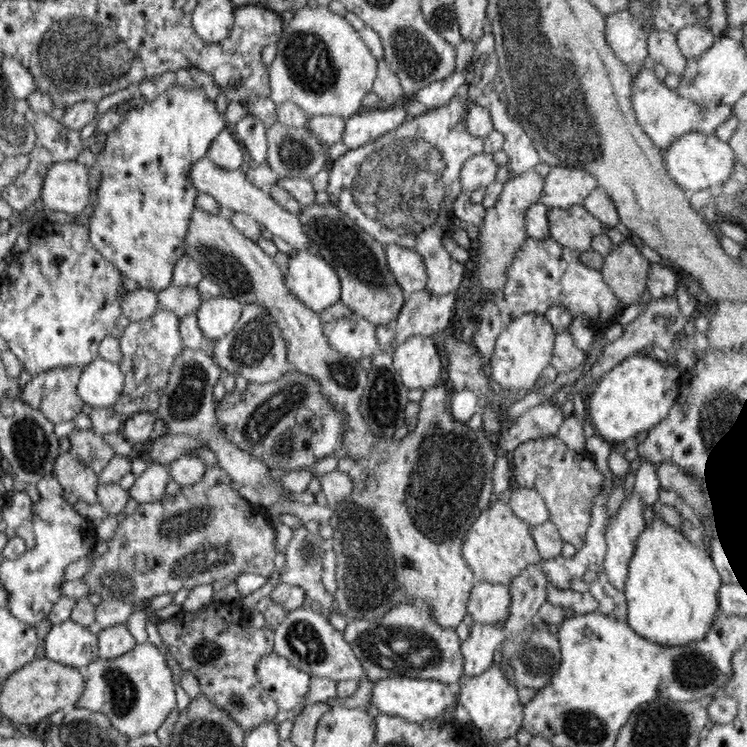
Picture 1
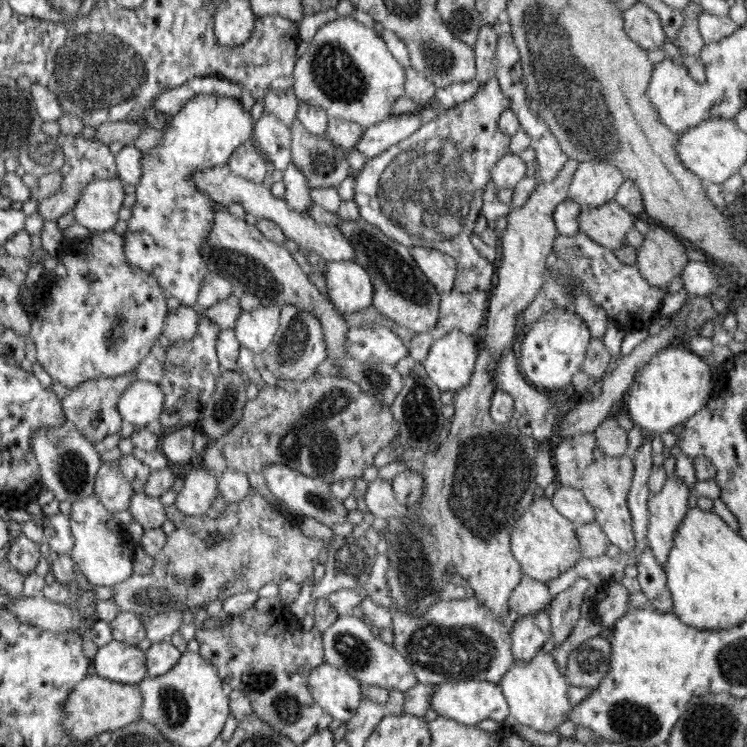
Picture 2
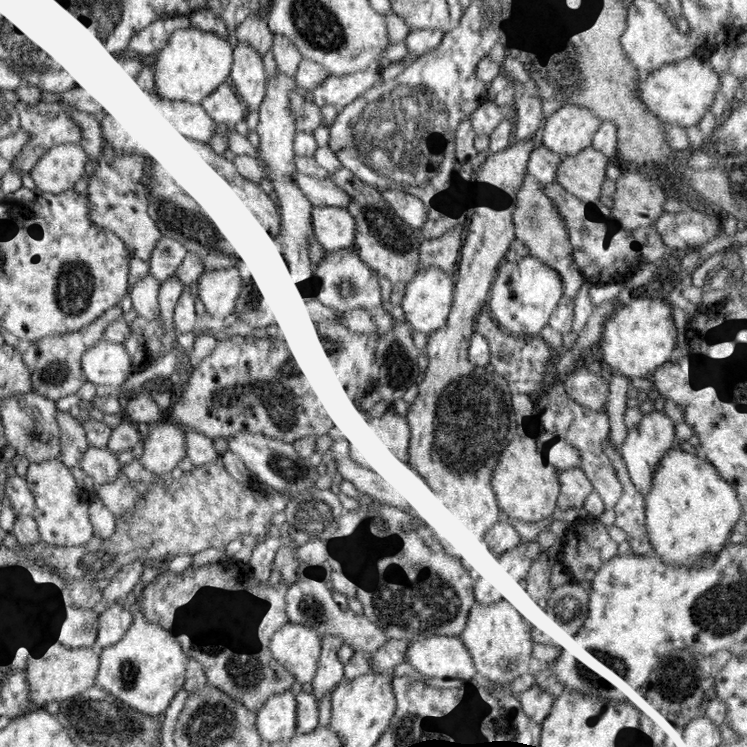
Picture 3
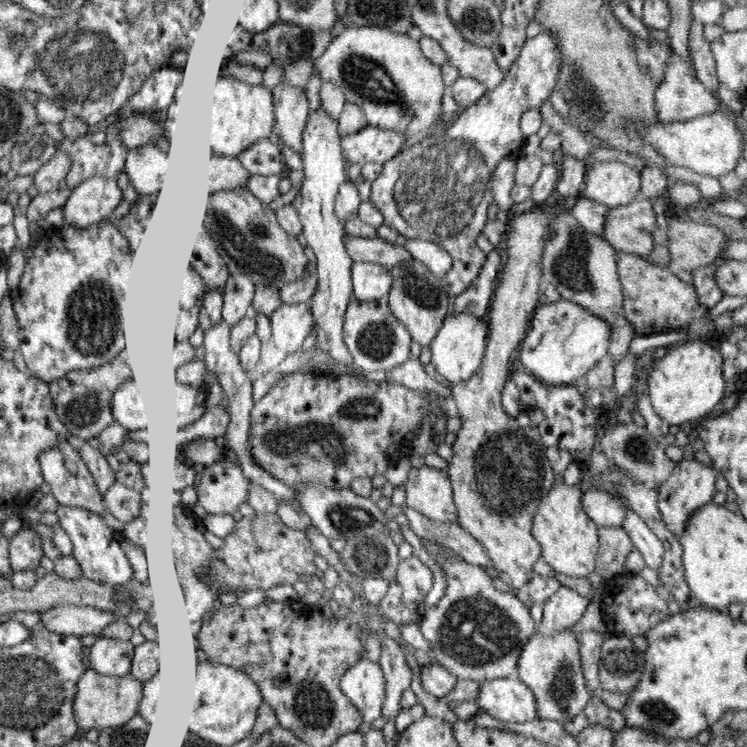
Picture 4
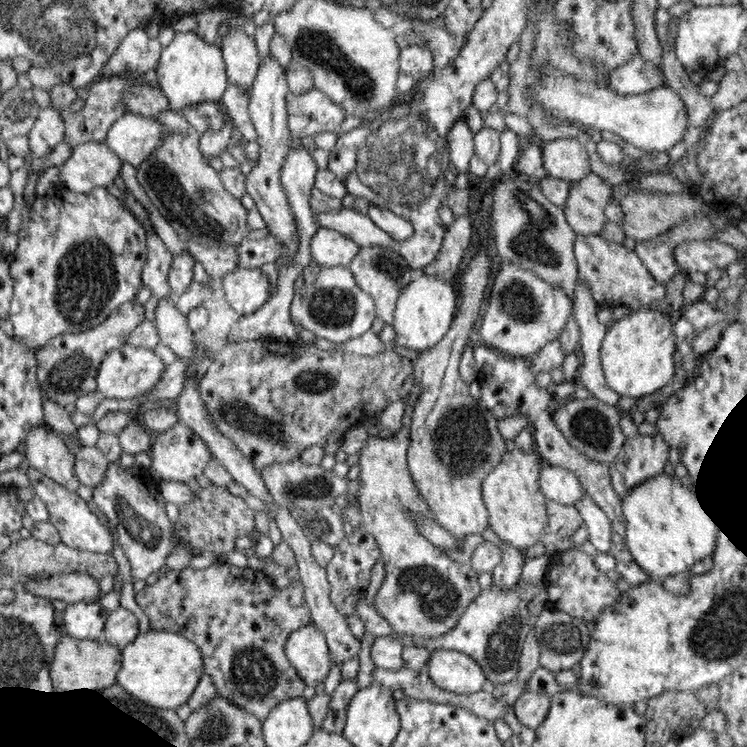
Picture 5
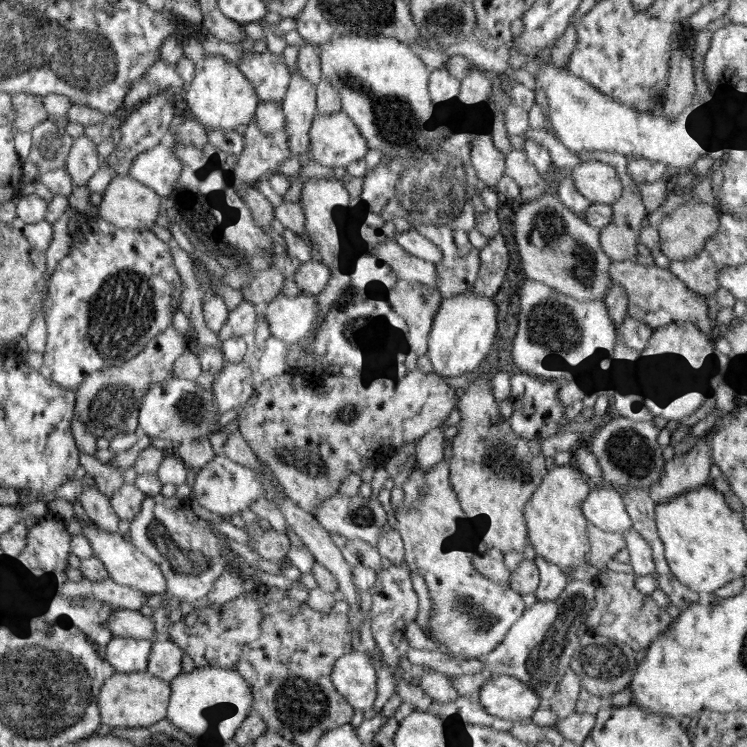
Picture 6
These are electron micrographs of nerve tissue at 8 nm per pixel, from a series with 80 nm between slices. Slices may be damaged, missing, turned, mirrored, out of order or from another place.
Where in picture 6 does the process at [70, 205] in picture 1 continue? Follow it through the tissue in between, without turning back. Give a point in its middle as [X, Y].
[127, 203]

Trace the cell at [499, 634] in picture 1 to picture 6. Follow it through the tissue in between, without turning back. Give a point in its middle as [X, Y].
[553, 581]

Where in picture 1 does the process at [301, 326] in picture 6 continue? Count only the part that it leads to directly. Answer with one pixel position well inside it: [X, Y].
[217, 317]

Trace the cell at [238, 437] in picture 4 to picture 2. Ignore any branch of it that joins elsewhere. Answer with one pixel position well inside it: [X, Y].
[182, 324]

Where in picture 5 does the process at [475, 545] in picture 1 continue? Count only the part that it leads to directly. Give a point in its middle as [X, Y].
[518, 512]

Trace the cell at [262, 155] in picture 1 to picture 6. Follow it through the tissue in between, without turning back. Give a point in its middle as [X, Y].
[270, 75]

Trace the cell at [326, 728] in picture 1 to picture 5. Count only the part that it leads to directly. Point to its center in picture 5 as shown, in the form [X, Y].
[373, 723]

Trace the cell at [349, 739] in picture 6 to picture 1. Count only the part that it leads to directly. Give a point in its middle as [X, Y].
[261, 745]

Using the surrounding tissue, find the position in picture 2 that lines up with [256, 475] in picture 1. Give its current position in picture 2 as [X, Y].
[295, 485]

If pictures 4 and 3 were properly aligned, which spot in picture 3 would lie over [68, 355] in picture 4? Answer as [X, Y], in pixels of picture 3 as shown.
[48, 317]

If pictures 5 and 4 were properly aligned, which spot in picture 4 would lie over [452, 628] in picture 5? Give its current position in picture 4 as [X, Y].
[512, 655]

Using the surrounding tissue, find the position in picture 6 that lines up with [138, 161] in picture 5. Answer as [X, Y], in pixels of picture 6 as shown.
[169, 195]

